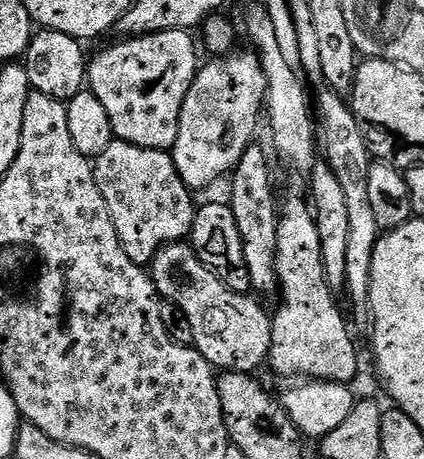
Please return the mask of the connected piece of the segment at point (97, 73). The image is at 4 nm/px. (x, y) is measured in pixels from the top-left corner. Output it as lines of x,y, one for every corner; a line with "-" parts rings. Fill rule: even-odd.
172,30
158,34
145,34
142,38
117,40
114,46
92,55
87,66
87,86
91,93
103,104
107,116
111,116
111,128
114,139
135,144
139,148
172,151
179,136
179,116
183,100
191,88
194,76
199,69
197,46
193,43
194,35
188,30

